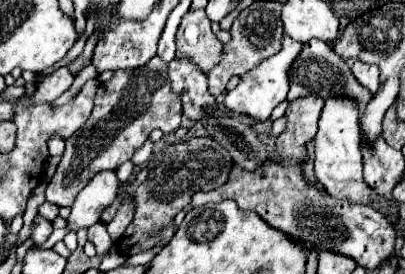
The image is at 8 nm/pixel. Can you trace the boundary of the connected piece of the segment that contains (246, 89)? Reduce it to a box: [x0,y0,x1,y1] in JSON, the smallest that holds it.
[224,34,304,122]

